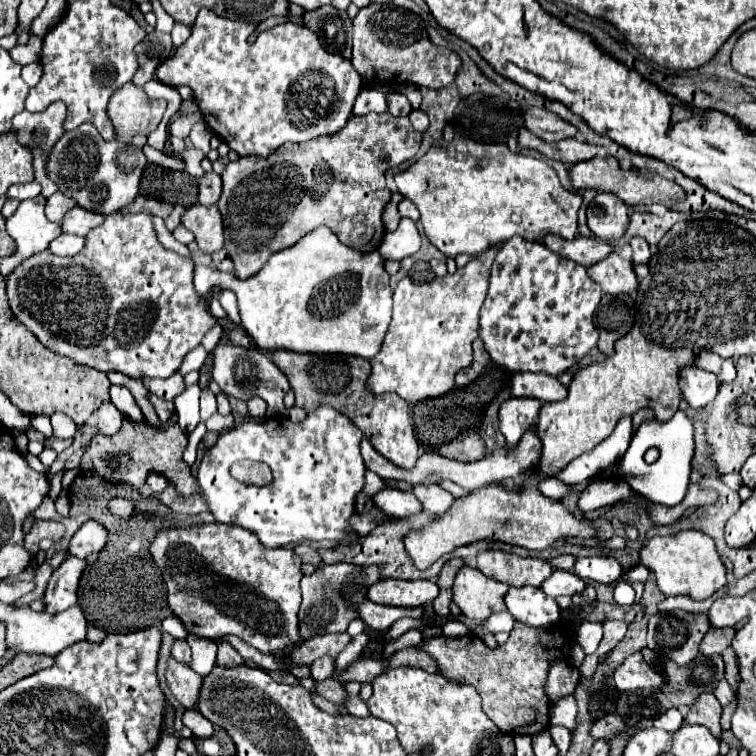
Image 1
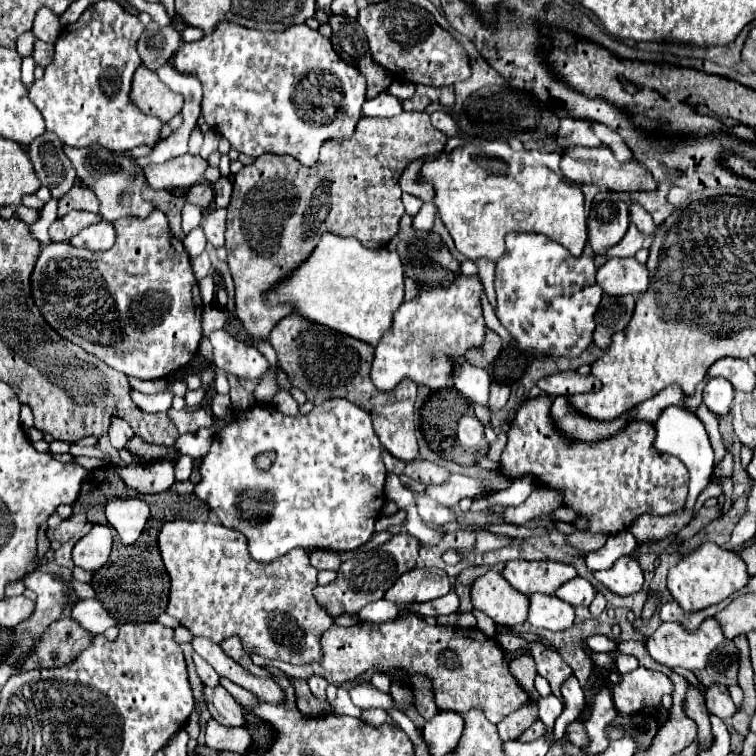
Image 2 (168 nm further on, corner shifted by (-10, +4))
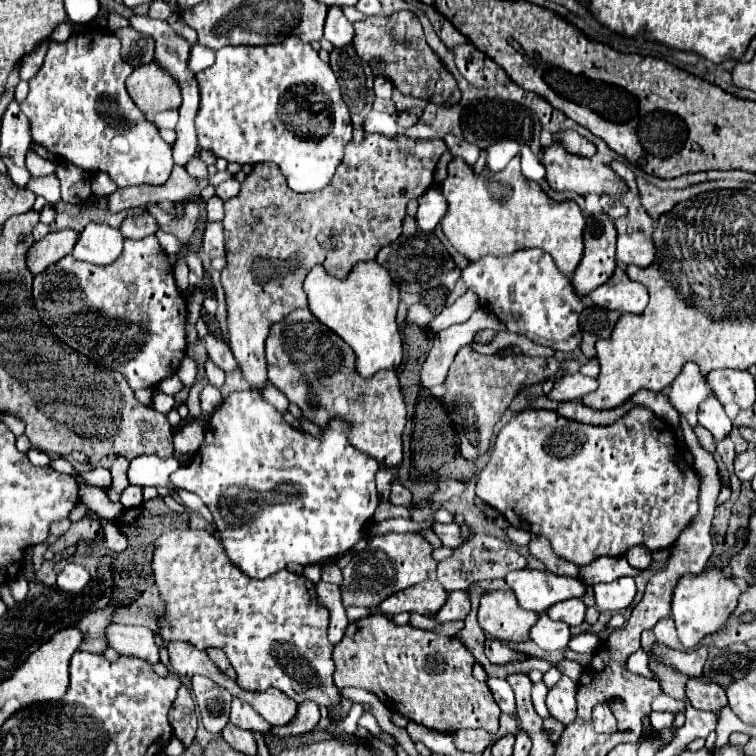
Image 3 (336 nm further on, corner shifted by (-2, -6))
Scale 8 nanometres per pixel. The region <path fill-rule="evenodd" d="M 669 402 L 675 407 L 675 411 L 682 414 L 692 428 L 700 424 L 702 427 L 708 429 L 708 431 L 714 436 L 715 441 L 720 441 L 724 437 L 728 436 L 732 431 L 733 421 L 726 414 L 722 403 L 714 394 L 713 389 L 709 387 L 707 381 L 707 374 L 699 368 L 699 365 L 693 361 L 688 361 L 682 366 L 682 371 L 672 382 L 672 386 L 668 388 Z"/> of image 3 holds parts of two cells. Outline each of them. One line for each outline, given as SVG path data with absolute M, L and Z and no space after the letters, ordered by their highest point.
M688 361L682 366L682 371L668 388L669 402L675 411L682 414L692 428L698 425L697 413L699 406L709 397L715 396L709 387L707 374L693 361Z
M716 396L709 397L699 406L698 424L708 429L715 441L720 441L732 431L733 421L726 414L722 403Z

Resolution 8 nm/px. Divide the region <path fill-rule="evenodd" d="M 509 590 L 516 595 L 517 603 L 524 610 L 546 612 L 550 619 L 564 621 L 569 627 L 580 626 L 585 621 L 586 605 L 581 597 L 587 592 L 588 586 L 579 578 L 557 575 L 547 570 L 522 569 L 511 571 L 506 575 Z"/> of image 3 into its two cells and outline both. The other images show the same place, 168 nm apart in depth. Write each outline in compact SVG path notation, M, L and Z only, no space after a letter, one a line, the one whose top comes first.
M522 569L506 575L509 590L524 610L546 612L555 603L584 597L588 586L579 578L557 575L547 570Z
M567 599L561 603L555 603L546 614L555 621L564 621L569 627L580 626L585 621L586 605L582 599Z

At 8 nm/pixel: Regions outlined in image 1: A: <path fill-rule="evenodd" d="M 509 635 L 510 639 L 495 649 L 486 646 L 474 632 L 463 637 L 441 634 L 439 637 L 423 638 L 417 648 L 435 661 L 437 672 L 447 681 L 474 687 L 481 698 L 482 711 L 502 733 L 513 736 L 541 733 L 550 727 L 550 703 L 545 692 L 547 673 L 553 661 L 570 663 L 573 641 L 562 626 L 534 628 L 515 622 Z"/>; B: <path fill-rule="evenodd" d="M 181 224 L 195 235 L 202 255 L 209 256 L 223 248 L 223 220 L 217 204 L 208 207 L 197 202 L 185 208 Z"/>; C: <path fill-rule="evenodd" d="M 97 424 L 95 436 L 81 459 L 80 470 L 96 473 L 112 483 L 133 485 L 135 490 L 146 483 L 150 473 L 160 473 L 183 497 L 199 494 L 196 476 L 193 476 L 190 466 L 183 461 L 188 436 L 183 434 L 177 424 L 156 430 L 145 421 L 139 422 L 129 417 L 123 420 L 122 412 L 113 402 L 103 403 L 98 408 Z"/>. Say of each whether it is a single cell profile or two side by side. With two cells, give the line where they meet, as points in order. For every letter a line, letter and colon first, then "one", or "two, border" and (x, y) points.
A: one
B: one
C: two, border (123, 420), (118, 430), (112, 435), (96, 432)

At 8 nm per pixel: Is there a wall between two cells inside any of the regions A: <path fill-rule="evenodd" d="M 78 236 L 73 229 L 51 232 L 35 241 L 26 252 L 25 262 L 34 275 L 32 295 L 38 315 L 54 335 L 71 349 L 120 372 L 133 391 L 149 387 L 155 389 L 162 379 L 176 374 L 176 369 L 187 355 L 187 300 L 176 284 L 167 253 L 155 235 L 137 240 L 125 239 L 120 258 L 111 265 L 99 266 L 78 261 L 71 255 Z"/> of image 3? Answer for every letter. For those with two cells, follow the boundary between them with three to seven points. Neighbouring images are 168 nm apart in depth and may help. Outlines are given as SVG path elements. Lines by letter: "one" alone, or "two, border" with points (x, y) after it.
A: two, border (70, 255), (63, 256), (34, 276)

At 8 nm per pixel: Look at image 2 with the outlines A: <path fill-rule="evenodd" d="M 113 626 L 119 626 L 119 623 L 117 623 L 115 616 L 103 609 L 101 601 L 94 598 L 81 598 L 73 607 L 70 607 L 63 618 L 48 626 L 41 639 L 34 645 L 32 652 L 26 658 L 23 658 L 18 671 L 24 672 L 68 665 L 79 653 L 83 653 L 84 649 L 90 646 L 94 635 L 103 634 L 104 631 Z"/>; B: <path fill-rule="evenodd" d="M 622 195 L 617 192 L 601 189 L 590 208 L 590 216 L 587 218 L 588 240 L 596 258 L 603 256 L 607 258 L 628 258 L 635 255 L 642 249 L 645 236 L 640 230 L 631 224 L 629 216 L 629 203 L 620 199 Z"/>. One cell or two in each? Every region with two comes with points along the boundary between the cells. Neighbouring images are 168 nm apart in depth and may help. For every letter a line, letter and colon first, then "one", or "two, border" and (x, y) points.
A: two, border (67, 613), (88, 633), (93, 635)
B: two, border (630, 223), (623, 237), (610, 246), (603, 255)

